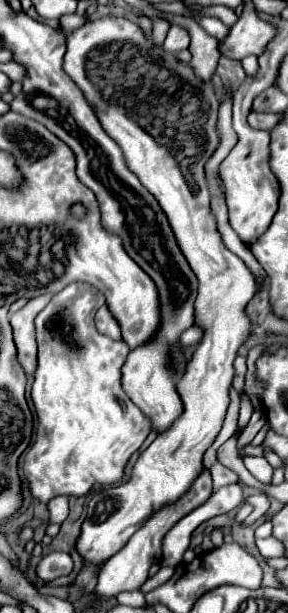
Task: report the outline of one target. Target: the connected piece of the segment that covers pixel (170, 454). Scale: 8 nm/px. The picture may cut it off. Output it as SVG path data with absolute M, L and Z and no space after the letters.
M104 16L96 20L84 22L80 28L72 30L66 36L66 56L64 56L64 70L76 82L76 86L84 92L88 104L94 108L102 128L116 140L122 148L128 168L140 178L140 182L154 194L160 208L166 212L176 242L188 260L190 268L198 278L198 298L194 304L194 326L202 328L200 346L194 350L190 362L186 364L184 376L178 380L176 390L182 398L184 412L172 422L168 430L164 430L138 458L132 478L118 486L98 492L90 498L86 520L82 522L82 532L76 540L78 554L82 554L84 566L78 572L74 586L84 588L88 594L94 592L98 572L106 560L110 560L130 536L164 504L178 500L182 494L188 492L188 486L198 478L202 472L202 458L204 452L214 444L216 436L222 430L222 422L230 404L230 388L234 380L234 358L238 348L250 338L250 318L246 314L246 304L252 300L256 292L256 282L252 272L246 264L232 254L216 228L216 218L210 208L210 188L206 180L204 164L212 156L218 146L218 106L220 100L216 90L202 82L190 64L182 64L174 54L164 52L162 48L154 46L142 32L142 28L122 16Z

